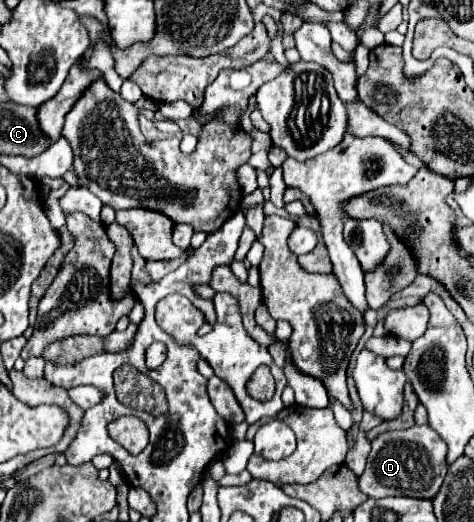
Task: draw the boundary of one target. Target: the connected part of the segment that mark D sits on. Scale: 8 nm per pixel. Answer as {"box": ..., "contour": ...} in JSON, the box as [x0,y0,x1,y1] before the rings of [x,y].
{"box":[359,425,445,499],"contour":[[[415,425],[405,431],[387,431],[371,441],[371,453],[367,457],[365,473],[359,477],[359,487],[369,497],[427,497],[433,499],[445,477],[445,441],[429,427]]]}

